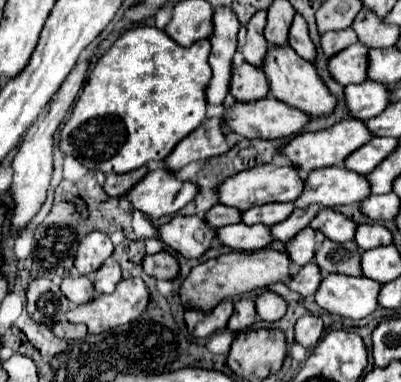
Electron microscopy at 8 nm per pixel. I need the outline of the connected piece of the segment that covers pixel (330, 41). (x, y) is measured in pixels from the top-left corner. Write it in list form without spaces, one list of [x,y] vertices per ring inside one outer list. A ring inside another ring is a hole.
[[[345,28],[345,30],[337,30],[337,32],[325,32],[321,36],[321,50],[325,52],[325,56],[333,56],[341,50],[345,50],[347,46],[357,42],[357,34],[353,32],[353,28]]]

